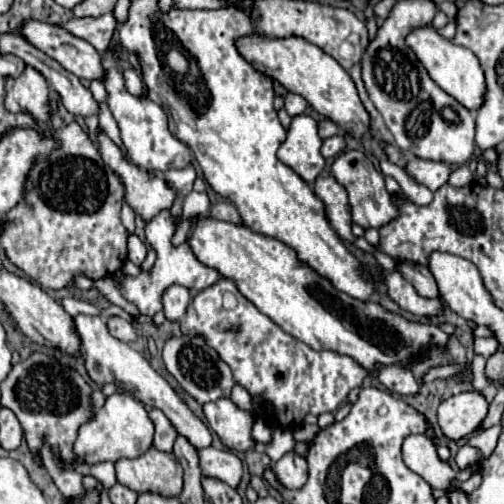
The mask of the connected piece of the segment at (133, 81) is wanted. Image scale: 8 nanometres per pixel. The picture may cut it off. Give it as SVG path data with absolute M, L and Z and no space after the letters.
M126 68L126 70L124 70L124 82L126 82L126 90L128 90L132 96L146 98L146 90L144 90L142 78L134 72L134 68Z

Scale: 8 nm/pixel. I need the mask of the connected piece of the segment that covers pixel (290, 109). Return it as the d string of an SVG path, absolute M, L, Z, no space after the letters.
M288 94L286 96L286 112L294 118L294 116L300 116L304 110L306 110L306 100L298 94Z

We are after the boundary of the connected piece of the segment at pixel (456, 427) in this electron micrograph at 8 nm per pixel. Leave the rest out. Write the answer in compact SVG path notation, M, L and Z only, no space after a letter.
M462 392L444 400L438 408L438 426L450 440L468 436L480 426L488 410L488 402L478 392Z

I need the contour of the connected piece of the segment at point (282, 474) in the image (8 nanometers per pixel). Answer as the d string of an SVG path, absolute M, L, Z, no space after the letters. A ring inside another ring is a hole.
M286 452L274 464L274 472L276 472L278 480L282 482L282 486L300 488L306 484L306 478L308 478L308 462L304 456L300 456L296 452Z

